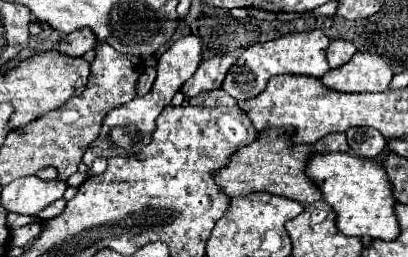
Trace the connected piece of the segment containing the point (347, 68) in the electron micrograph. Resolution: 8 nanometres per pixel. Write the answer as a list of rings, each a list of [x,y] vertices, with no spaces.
[[[356,52],[350,62],[328,70],[320,80],[336,92],[384,92],[392,76],[392,68],[380,56]]]

